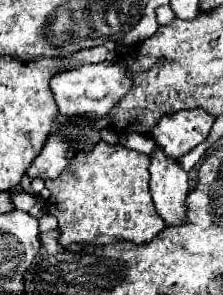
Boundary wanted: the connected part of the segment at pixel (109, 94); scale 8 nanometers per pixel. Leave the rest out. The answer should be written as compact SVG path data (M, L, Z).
M104 61L96 65L82 65L70 71L62 71L50 81L56 105L64 117L74 117L82 113L94 113L98 117L108 115L108 109L114 109L120 99L132 87L132 71L122 61Z

